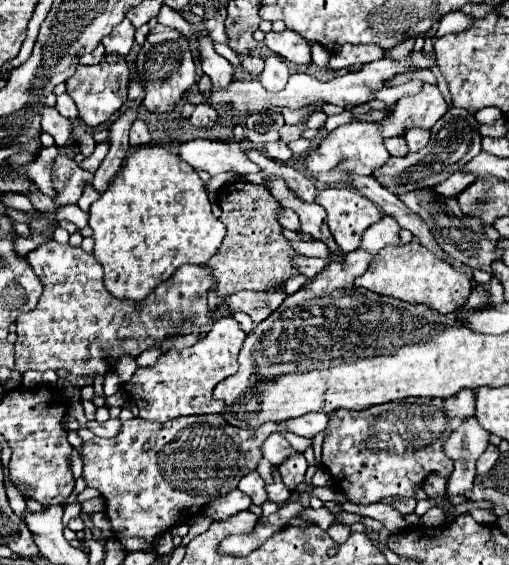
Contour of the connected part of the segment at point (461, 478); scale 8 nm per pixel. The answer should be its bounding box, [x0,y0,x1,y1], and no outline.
[445,421,489,497]

